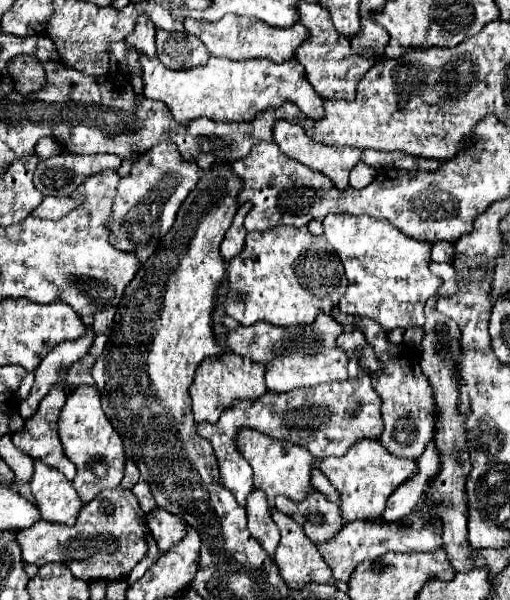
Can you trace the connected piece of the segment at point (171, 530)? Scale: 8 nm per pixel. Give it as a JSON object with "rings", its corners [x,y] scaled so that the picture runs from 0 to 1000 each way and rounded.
{"rings":[[[308,848],[292,858],[292,882],[312,908],[312,918],[327,918],[335,908],[359,898],[359,872],[363,868],[355,862],[343,862],[320,848]]]}

